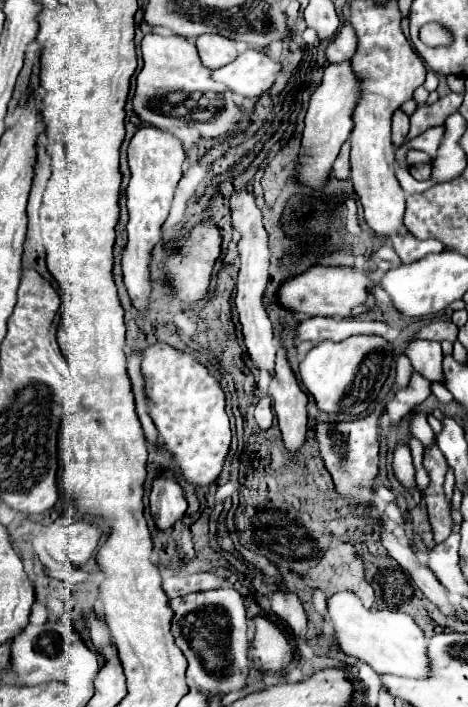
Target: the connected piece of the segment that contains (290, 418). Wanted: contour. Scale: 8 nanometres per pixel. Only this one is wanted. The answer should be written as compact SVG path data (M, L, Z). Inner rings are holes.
M279 348L277 352L275 378L269 384L269 394L279 420L285 450L295 454L307 440L307 394L301 390L287 364L285 348Z

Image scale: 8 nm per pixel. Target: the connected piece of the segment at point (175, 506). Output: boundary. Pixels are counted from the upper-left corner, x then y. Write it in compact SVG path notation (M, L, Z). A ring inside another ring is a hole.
M171 474L159 476L153 482L153 490L149 494L149 504L151 504L155 526L159 530L171 530L175 526L175 522L181 520L187 510L187 500L183 496L183 488Z

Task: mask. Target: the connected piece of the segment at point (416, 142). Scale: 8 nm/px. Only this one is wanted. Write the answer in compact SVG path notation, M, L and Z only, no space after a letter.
M437 126L437 128L429 128L425 134L409 140L403 144L395 153L396 161L402 163L406 159L406 153L410 149L421 150L423 152L429 152L431 156L435 156L435 150L439 146L439 140L443 136L443 126Z

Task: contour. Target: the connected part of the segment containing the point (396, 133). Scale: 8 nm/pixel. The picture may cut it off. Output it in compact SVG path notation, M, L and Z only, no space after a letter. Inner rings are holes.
M399 108L393 114L393 144L401 146L405 142L407 132L409 132L409 116Z

